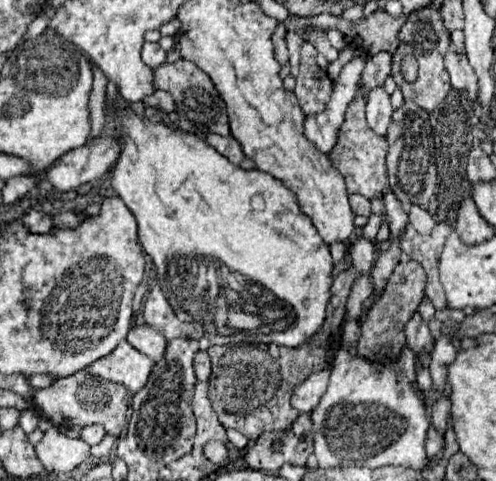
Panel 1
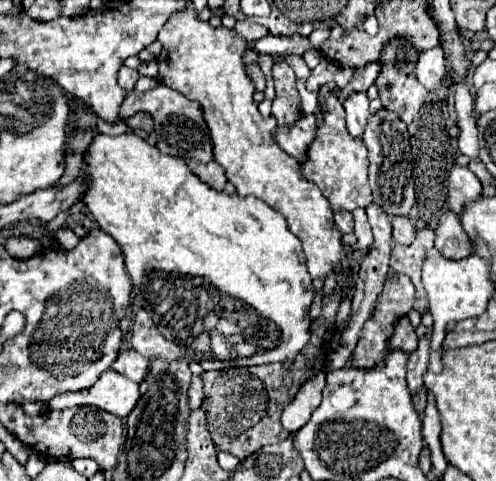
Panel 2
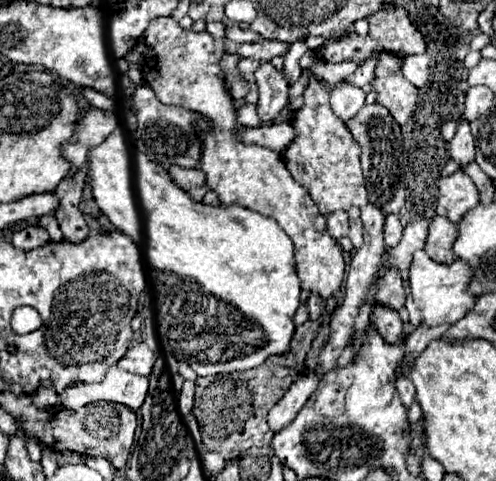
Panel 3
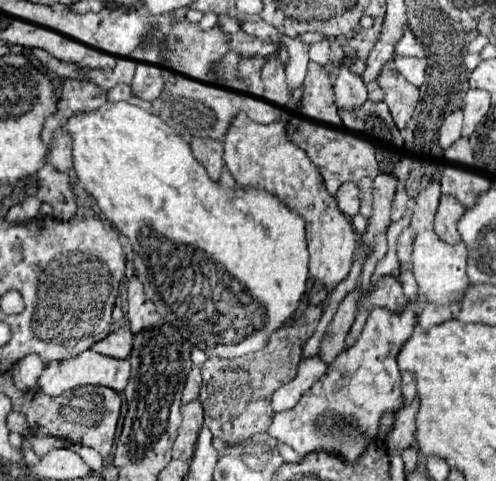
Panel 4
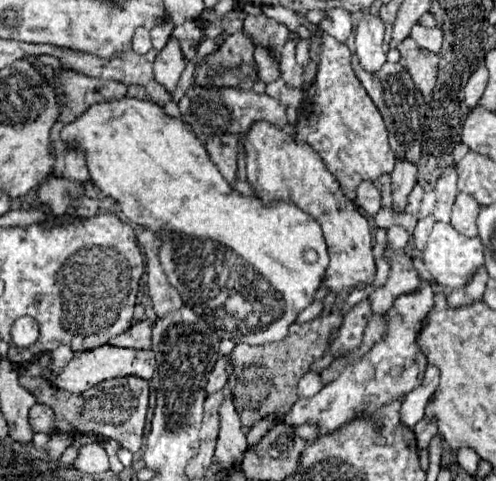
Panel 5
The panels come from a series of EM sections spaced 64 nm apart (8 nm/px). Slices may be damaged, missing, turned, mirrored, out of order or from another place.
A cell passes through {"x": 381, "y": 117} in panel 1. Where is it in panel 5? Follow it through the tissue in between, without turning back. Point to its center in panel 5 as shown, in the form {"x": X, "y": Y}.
{"x": 370, "y": 35}

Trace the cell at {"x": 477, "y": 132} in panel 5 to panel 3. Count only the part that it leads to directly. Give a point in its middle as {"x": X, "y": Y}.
{"x": 462, "y": 149}

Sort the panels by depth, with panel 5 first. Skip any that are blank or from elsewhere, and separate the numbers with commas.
5, 4, 3, 2, 1

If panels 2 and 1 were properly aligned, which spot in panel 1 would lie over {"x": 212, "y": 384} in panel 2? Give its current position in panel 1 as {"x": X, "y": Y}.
{"x": 221, "y": 361}

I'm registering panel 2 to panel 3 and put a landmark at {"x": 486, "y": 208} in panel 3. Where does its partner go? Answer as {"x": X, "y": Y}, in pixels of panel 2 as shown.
{"x": 492, "y": 207}

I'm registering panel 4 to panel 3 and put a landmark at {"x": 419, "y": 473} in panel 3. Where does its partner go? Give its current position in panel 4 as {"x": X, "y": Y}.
{"x": 420, "y": 461}

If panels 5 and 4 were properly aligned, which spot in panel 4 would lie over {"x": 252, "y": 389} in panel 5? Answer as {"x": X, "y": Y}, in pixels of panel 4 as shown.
{"x": 226, "y": 400}

